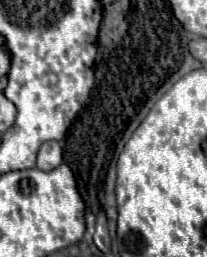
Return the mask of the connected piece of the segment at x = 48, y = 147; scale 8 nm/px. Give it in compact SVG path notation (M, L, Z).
M47 141L45 145L41 145L39 155L37 155L37 167L51 171L55 167L59 167L63 163L63 149L57 141Z

